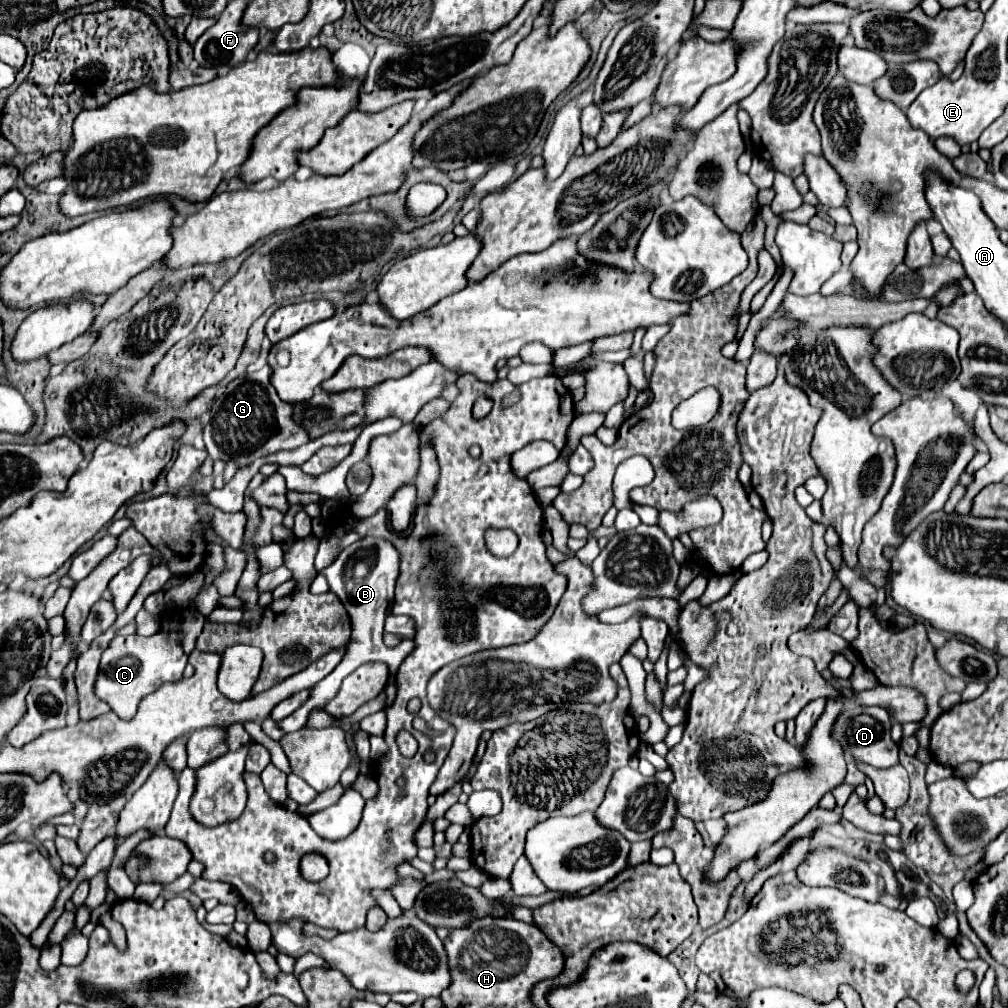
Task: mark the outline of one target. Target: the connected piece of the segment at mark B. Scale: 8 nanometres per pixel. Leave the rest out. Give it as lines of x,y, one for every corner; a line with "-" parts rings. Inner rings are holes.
366,537
366,539
360,539
360,541
352,543
350,547
346,547
338,555
338,559
330,567
326,567
322,573
324,573
324,577
330,583
330,591
340,597
340,601
344,603
344,607
346,607
346,611
348,611
348,615
352,619
352,641
348,645
348,651
346,651
342,663
328,677
324,677
322,681
316,683
314,693
310,695
310,699
300,709
296,709
292,715
288,715
286,719
282,719
278,723
284,733
294,733
294,731
302,729
304,723
306,723
306,719
308,719
308,713
314,707
324,709
324,705
338,693
342,679
346,675
350,675
358,665
370,663
370,661
382,661
382,663
386,663
390,673
392,673
384,689
386,701
383,709
385,710
392,704
392,701
396,697
396,669
400,667
400,663
404,661
404,657
408,657
408,653
414,649
413,640
404,639
400,643
400,637
382,631
384,629
384,619
386,619
386,615
390,613
390,607
392,607
394,583
396,583
396,577
398,577
398,551
396,551
396,547
390,541
386,541
382,537
-
382,633
384,633
384,643
388,647
382,643

